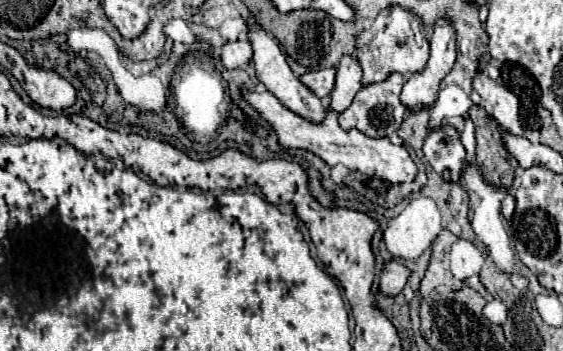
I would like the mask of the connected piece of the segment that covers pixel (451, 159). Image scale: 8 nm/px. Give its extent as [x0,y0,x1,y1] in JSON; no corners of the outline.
[423,125,471,183]

